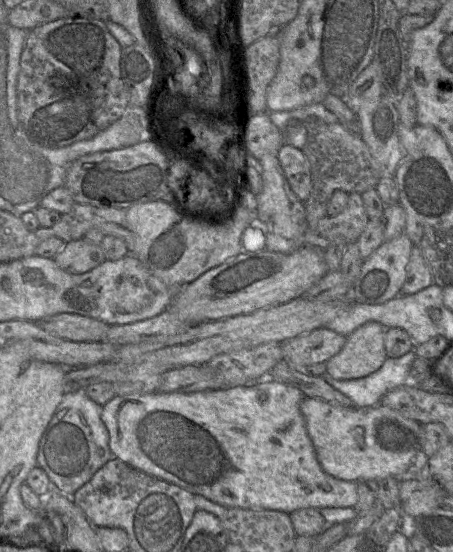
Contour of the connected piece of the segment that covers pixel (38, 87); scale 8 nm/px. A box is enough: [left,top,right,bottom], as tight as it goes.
[17,16,129,148]

